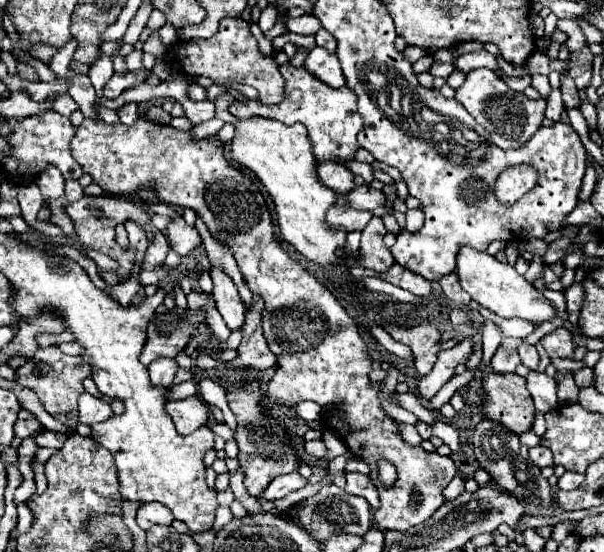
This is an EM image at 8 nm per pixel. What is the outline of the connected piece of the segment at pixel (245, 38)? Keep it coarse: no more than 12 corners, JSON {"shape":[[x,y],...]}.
{"shape":[[227,17],[209,39],[169,47],[171,65],[215,85],[283,101],[283,77],[249,25]]}

